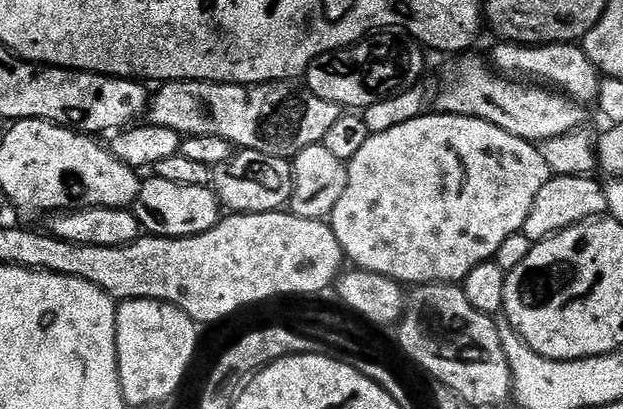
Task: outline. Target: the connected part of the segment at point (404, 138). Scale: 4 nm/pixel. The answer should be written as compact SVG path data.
M424 114L413 118L409 122L401 122L401 126L393 126L393 130L385 130L385 134L371 136L353 154L353 158L346 161L347 185L345 194L341 194L341 202L332 210L329 223L333 234L337 234L337 242L341 242L343 255L348 261L352 260L355 268L364 268L367 272L376 272L385 278L393 278L404 286L418 286L420 284L459 284L467 277L469 270L481 266L481 262L494 260L497 250L505 246L509 238L520 235L525 226L525 218L529 218L529 210L537 199L541 186L552 177L552 172L541 158L538 147L530 140L522 140L489 121L472 116L448 116L446 114Z

